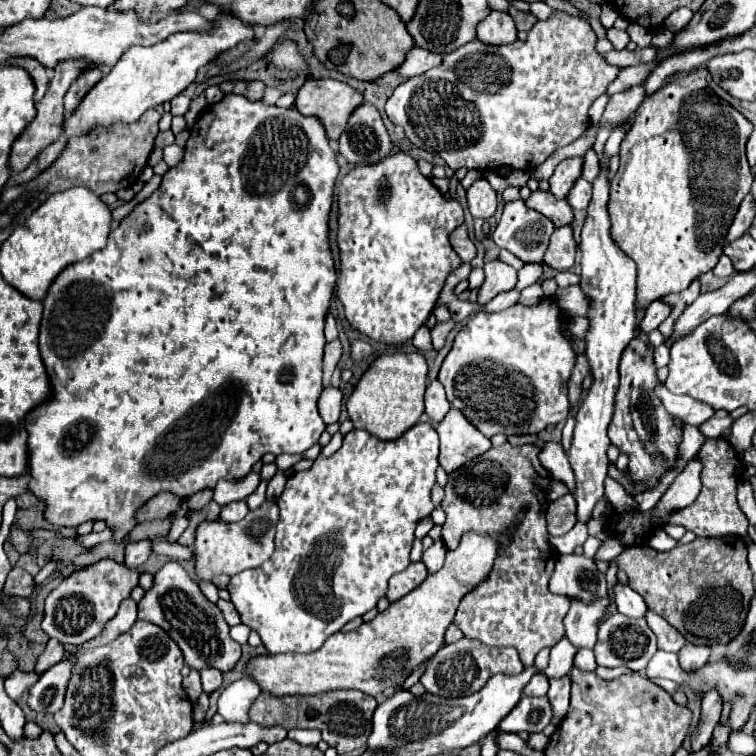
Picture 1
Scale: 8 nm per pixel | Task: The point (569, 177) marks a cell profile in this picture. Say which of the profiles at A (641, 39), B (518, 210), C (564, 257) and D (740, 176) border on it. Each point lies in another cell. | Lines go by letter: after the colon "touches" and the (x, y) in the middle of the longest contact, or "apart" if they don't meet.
A: apart
B: apart
C: apart
D: apart

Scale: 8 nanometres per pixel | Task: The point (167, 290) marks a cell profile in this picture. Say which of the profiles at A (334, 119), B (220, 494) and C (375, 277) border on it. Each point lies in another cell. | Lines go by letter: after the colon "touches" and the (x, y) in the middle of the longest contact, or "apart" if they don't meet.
A: touches (315, 117)
B: touches (231, 479)
C: touches (335, 284)

